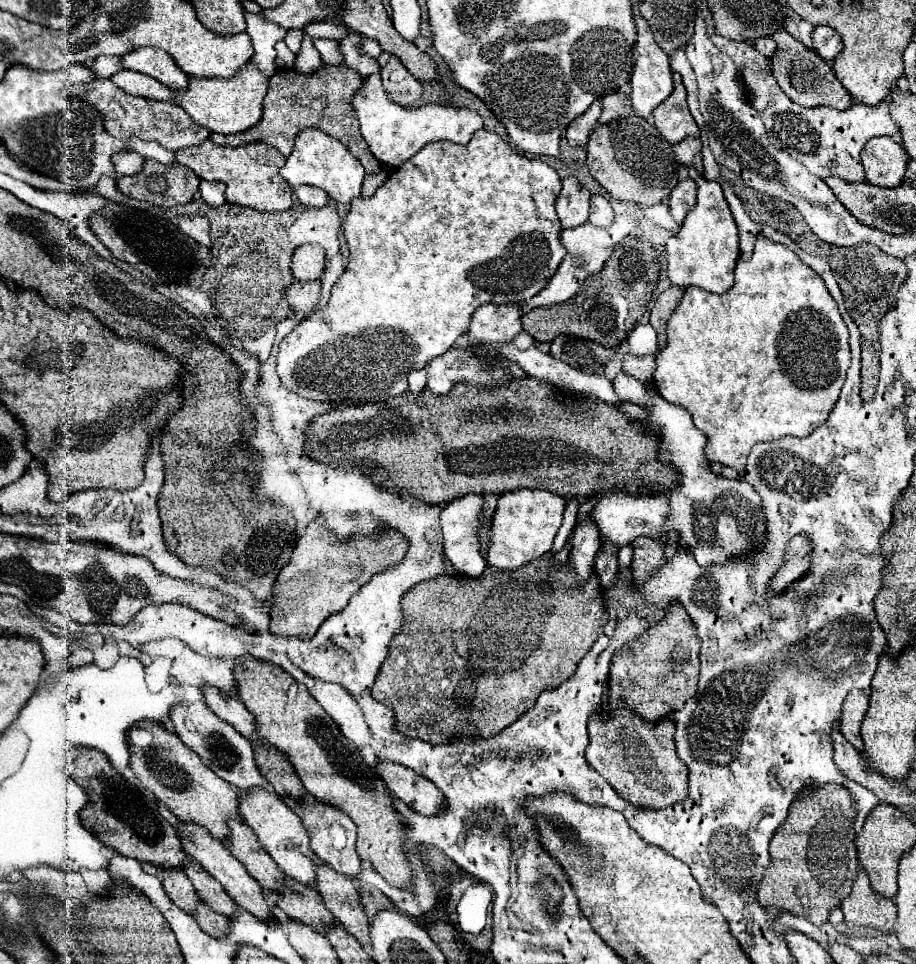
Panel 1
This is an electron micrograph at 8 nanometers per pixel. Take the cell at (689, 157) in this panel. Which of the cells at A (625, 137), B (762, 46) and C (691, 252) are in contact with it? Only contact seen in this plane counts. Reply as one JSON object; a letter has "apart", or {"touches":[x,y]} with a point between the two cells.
{"A":{"touches":[674,155]},"B":"apart","C":{"touches":[696,168]}}

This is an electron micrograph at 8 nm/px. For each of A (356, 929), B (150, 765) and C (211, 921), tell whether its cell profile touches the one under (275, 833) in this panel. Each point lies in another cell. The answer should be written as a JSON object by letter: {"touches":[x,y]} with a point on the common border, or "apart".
{"A":{"touches":[314,873]},"B":{"touches":[238,804]},"C":"apart"}

